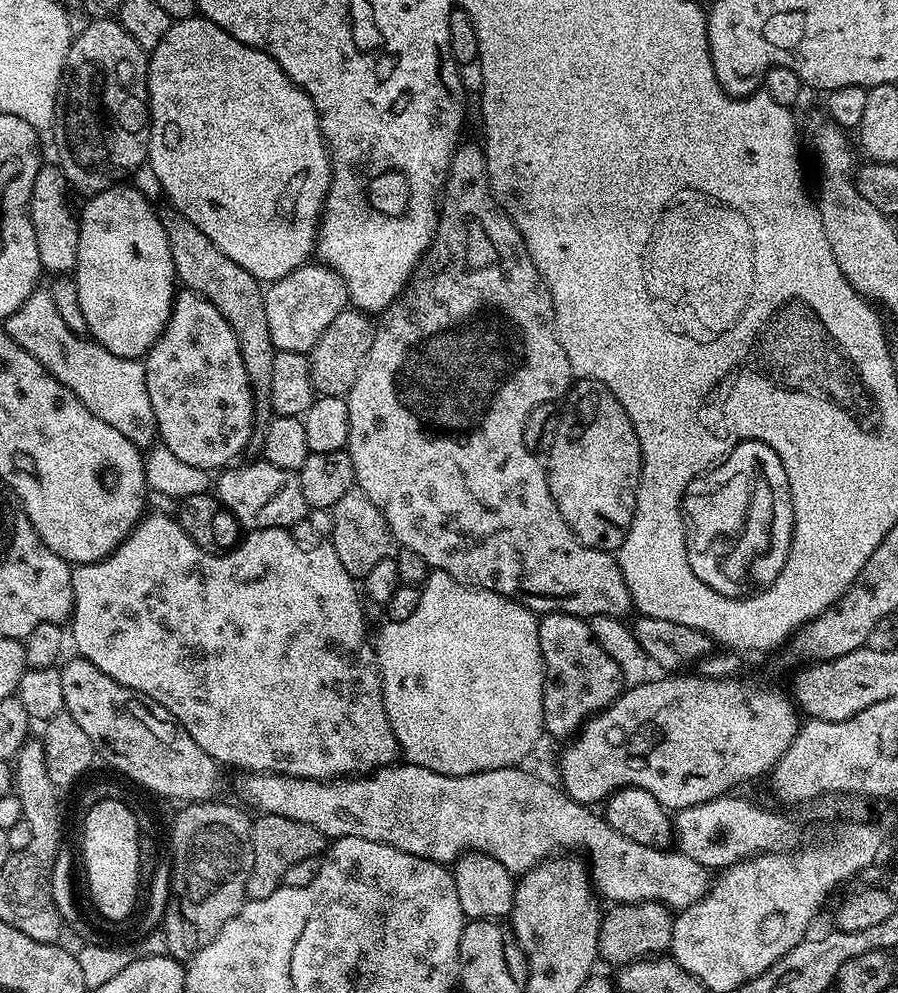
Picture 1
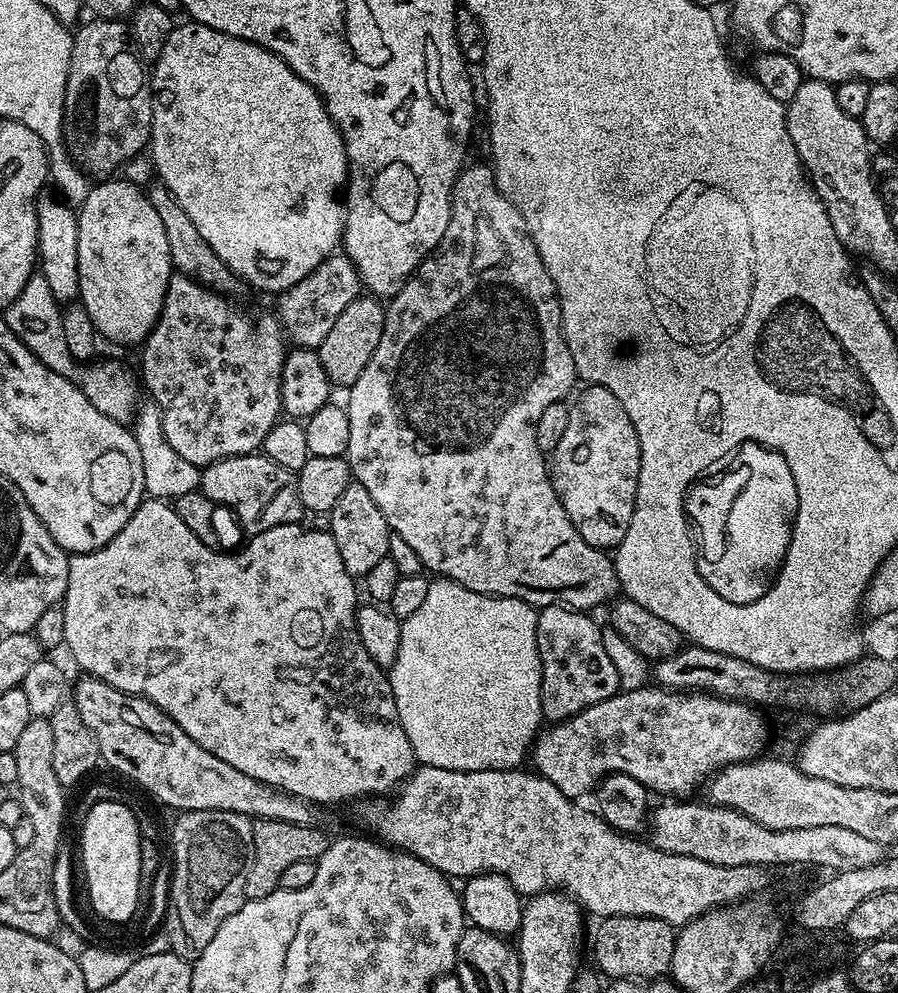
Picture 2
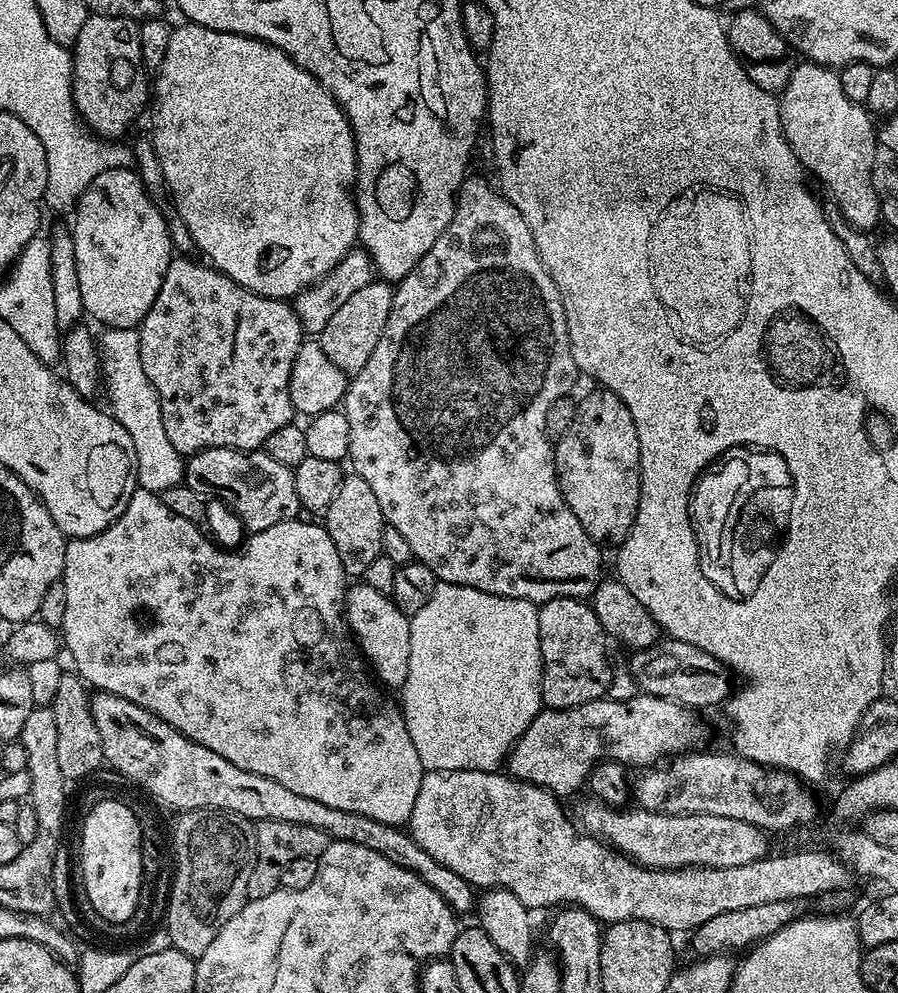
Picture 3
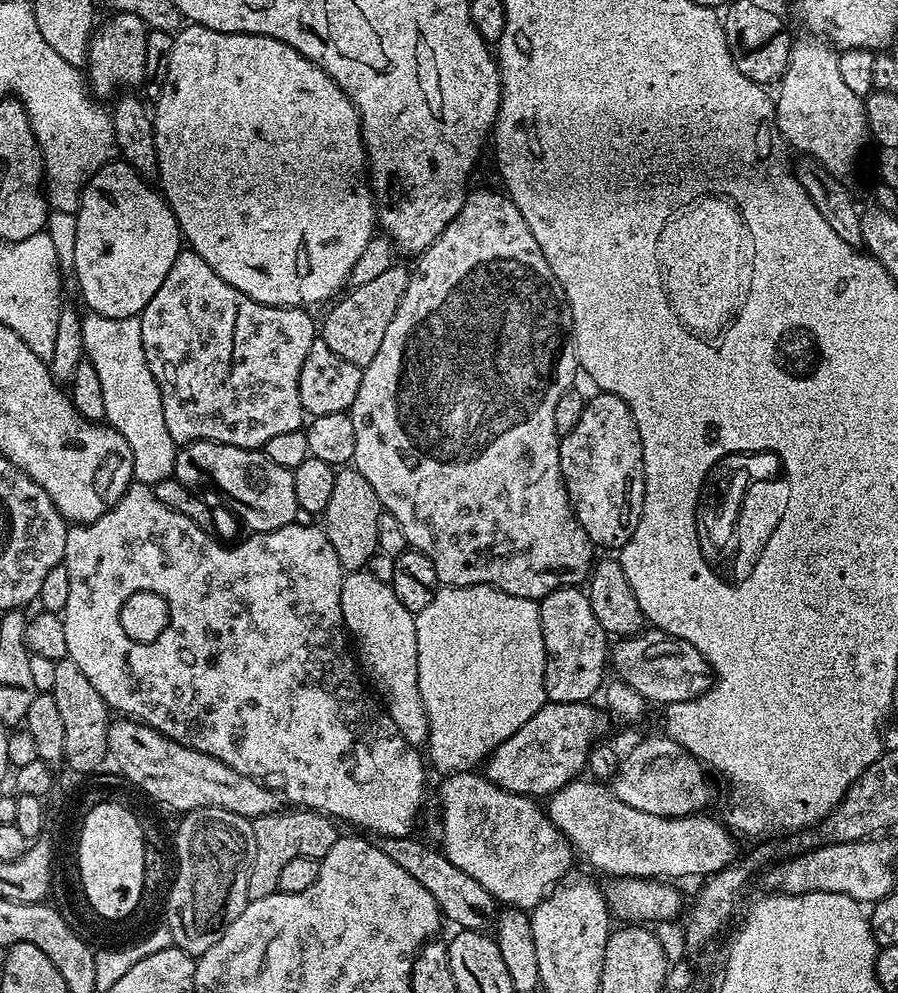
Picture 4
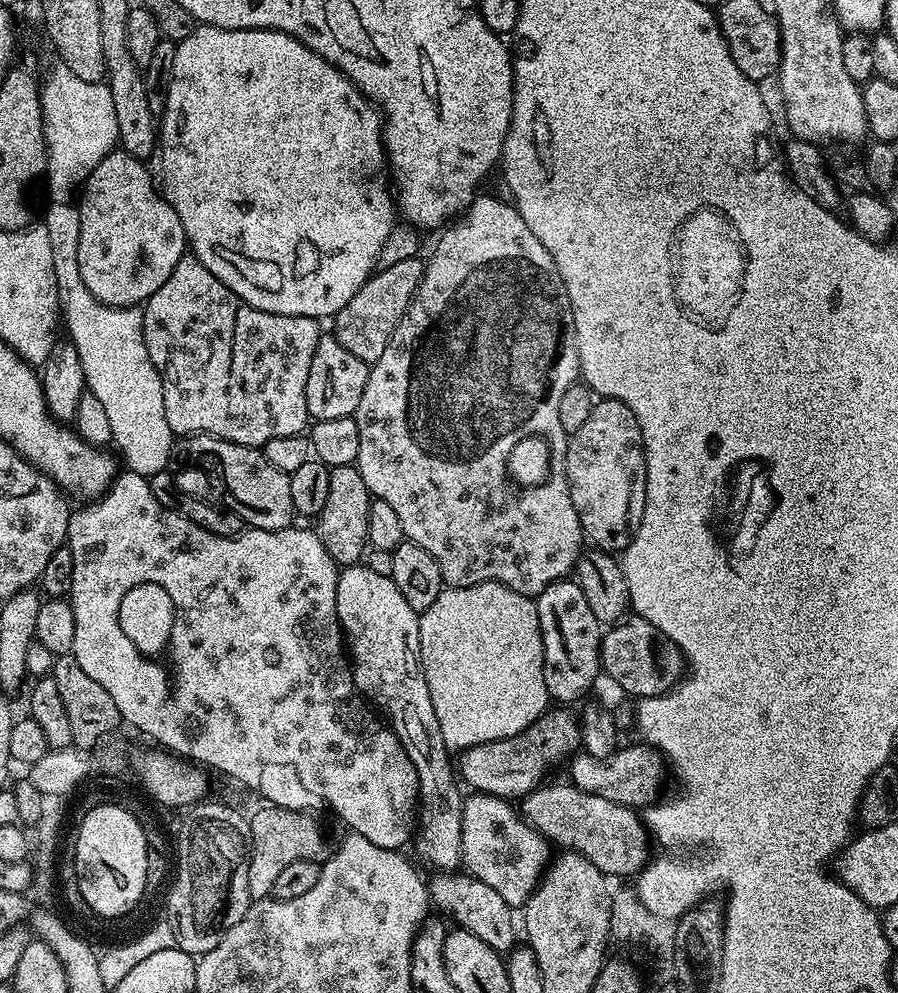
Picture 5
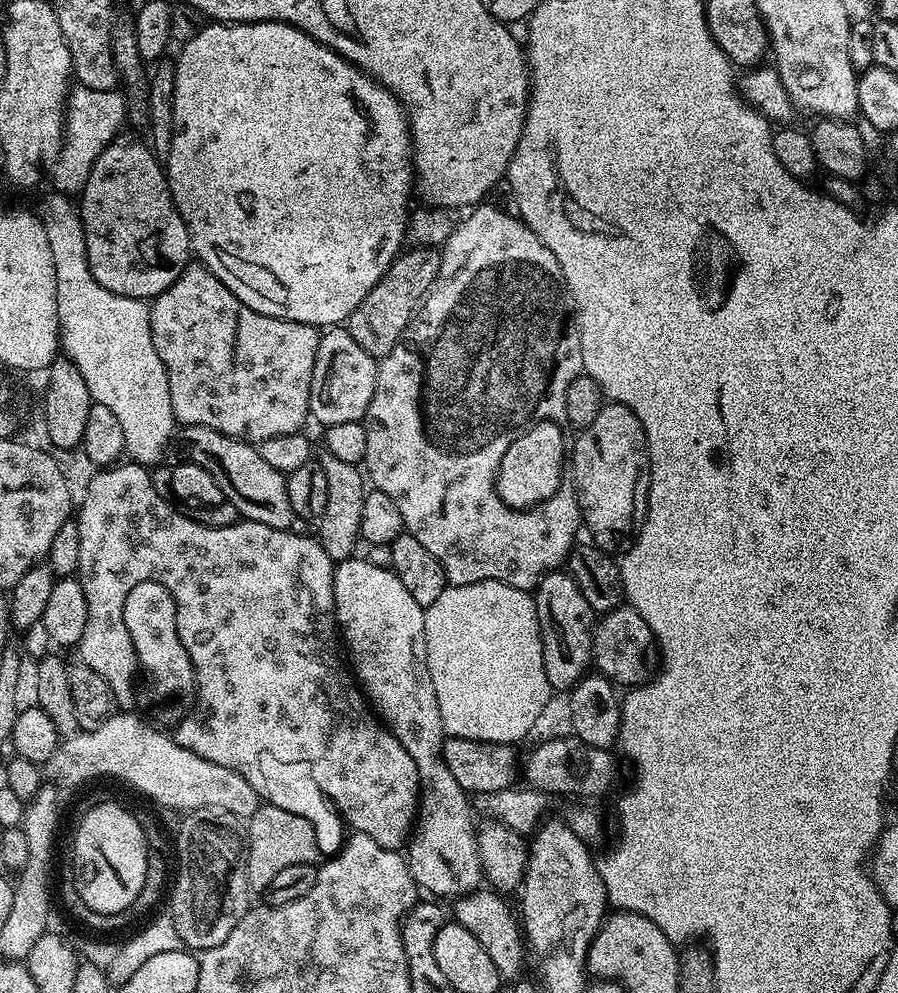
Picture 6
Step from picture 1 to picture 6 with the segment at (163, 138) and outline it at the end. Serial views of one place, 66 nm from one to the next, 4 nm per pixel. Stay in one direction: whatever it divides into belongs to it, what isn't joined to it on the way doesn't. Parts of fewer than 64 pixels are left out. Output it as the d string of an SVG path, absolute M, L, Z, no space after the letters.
M259 20L253 24L234 24L231 22L208 22L204 29L194 38L183 41L180 56L175 57L176 77L174 78L174 138L166 141L168 148L168 164L166 160L166 175L168 178L168 192L172 196L174 206L182 218L182 222L188 231L188 242L195 259L216 275L222 283L233 292L237 298L250 310L254 310L263 316L282 318L290 322L302 322L303 324L315 324L317 326L340 326L347 321L348 316L374 290L374 286L386 274L386 270L392 265L392 261L400 255L406 244L408 223L410 221L410 207L408 199L414 196L414 157L412 154L412 134L408 126L408 117L404 115L404 107L400 99L384 88L377 80L367 76L361 68L356 68L344 56L339 56L334 50L322 46L310 34L298 30L293 24L284 24L280 20Z

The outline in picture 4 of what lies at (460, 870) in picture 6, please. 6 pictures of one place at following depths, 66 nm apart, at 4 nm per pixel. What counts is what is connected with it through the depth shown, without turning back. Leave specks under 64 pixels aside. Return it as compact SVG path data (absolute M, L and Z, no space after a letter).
M361 570L347 573L342 582L342 618L347 635L358 653L359 667L374 692L376 687L375 695L382 701L382 707L394 726L398 726L402 738L406 738L406 742L413 746L427 745L428 719L422 706L422 694L418 694L418 634L413 612L398 602L398 594L394 594L391 584L378 582L374 574Z

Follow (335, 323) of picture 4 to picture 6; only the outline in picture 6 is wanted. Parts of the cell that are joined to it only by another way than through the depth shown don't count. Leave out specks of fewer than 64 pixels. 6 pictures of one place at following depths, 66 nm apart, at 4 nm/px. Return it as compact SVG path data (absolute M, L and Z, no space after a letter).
M409 247L392 261L374 290L370 290L370 294L358 302L356 309L347 318L346 327L354 342L358 342L366 354L379 358L394 350L398 338L402 338L408 323L416 315L416 309L424 301L424 295L430 290L434 278L438 278L439 265L440 252L436 248Z

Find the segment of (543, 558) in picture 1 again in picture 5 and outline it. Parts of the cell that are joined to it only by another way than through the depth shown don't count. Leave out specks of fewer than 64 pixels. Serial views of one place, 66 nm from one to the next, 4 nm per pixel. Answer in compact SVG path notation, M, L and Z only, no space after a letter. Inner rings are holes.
M477 195L459 219L449 223L439 233L440 241L432 257L427 257L424 277L410 306L402 314L390 342L386 342L382 358L378 358L368 369L366 390L362 390L362 402L358 402L355 414L358 422L358 458L354 466L362 474L362 482L366 482L373 497L388 503L398 513L404 539L422 546L422 550L427 550L434 562L438 562L438 570L442 570L447 587L469 588L482 582L498 582L502 586L510 586L510 590L518 590L518 594L535 598L555 580L573 575L576 560L586 544L584 531L578 522L578 510L574 510L574 502L570 498L564 465L569 433L562 430L562 422L558 418L562 394L566 394L568 387L577 383L580 376L578 346L570 298L566 294L562 274L558 274L558 266L554 266L554 258L550 258L546 246L542 246L542 242L530 234L530 226L522 222L522 214L518 214L515 204L507 199L504 201L496 196L484 195ZM527 436L541 436L552 447L552 471L547 480L533 488L521 488L513 484L508 475L510 450L514 450L514 446L518 446L518 442Z

